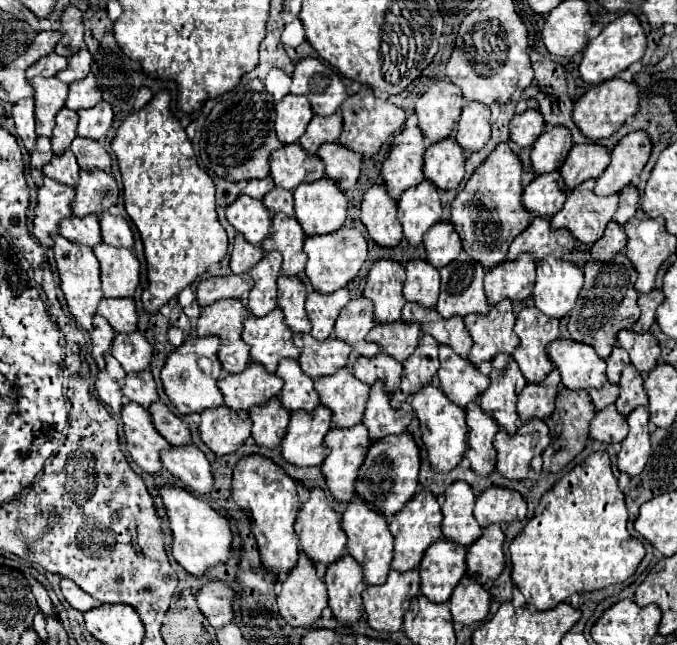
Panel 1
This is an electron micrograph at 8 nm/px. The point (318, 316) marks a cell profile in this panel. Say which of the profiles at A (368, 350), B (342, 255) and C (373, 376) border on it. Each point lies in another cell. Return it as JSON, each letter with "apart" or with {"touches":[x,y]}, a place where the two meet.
{"A":{"touches":[337,317]},"B":{"touches":[331,292]},"C":"apart"}

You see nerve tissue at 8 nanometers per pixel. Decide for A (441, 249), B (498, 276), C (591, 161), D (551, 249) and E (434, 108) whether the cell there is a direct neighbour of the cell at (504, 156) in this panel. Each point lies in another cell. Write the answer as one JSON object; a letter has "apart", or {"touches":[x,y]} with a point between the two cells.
{"A":{"touches":[457,235]},"B":{"touches":[496,266]},"C":"apart","D":{"touches":[516,237]},"E":"apart"}

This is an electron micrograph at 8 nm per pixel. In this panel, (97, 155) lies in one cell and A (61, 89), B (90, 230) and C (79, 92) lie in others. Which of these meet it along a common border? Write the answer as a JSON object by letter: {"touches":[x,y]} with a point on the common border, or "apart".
{"A":"apart","B":"apart","C":"apart"}

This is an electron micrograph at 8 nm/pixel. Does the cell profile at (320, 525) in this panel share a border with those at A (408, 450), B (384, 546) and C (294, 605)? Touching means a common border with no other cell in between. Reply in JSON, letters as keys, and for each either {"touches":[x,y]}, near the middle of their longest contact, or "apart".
{"A":"apart","B":{"touches":[343,533]},"C":{"touches":[307,559]}}

